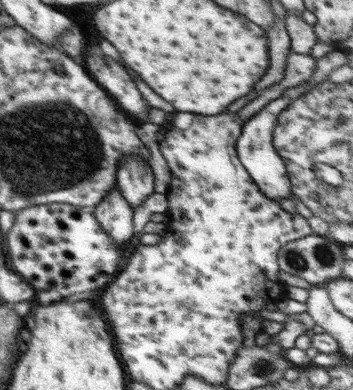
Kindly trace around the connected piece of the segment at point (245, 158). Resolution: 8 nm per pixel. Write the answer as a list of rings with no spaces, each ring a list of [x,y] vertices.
[[[283,96],[270,101],[262,111],[258,111],[256,115],[251,117],[250,121],[252,123],[248,121],[242,127],[241,134],[236,142],[239,160],[244,168],[246,168],[248,174],[250,174],[252,180],[254,180],[254,183],[268,198],[272,198],[282,204],[285,203],[286,205],[290,204],[290,199],[293,199],[294,195],[292,195],[291,179],[288,179],[288,171],[284,158],[276,151],[273,145],[273,133],[278,115],[280,115],[280,112],[285,107],[288,107],[290,101],[292,101],[291,98]]]

